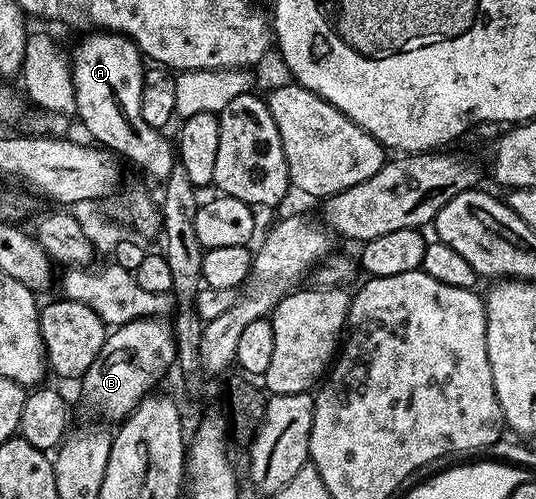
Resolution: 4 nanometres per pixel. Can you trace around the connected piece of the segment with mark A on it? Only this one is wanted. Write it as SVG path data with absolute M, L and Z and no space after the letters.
M96 31L73 50L72 80L75 83L78 119L83 119L90 139L124 161L132 160L147 176L167 181L177 162L177 152L160 129L141 118L141 90L145 57L128 36Z

